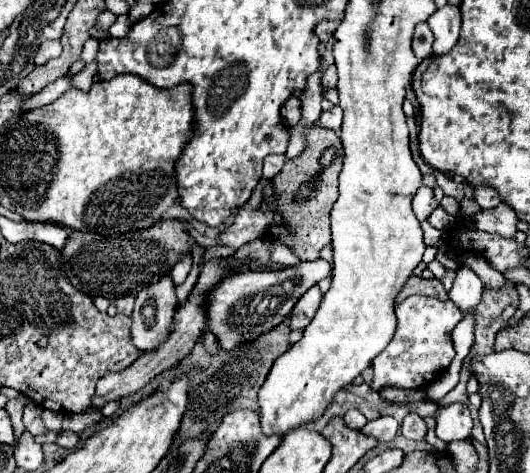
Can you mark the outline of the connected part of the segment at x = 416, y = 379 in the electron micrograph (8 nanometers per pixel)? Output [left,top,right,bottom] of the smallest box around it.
[371,296,461,390]

